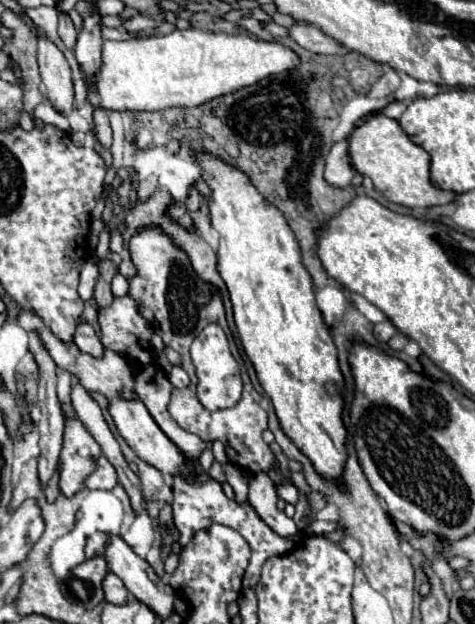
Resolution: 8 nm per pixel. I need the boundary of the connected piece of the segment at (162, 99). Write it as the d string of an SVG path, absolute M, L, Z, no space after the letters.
M189 28L189 30L173 30L167 36L131 38L123 42L107 40L103 44L101 74L91 82L95 90L91 90L89 86L89 102L105 110L165 110L171 106L201 106L219 96L233 94L241 88L253 86L263 78L289 72L299 66L301 66L299 54L293 52L291 48L275 40L271 42L257 40L249 34L231 36L223 32Z

